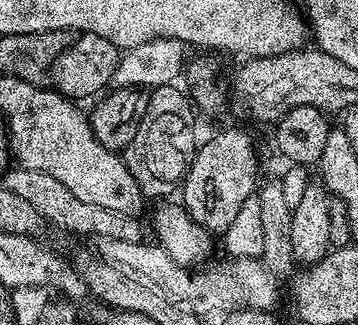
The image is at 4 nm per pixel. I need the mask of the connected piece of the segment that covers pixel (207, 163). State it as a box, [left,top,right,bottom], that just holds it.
[181,129,260,235]

